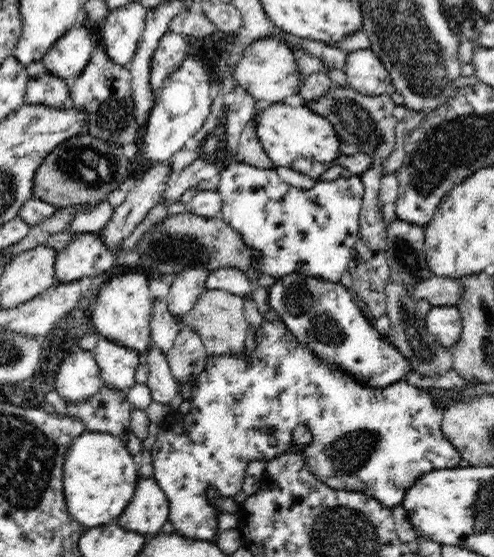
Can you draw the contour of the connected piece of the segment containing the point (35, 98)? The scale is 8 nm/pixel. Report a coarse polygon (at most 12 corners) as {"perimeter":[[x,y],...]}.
{"perimeter":[[46,72],[29,79],[25,101],[65,109],[69,82]]}

